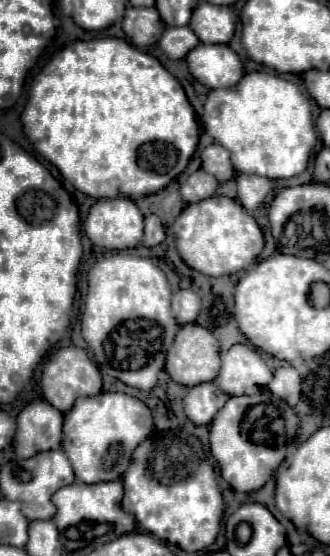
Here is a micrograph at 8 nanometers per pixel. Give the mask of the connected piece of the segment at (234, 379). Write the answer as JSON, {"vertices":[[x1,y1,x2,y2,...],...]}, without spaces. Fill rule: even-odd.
{"vertices":[[234,344,228,352,222,352,222,368,218,378,214,380,220,390,224,390,230,396,242,396,242,394,258,394,266,384,272,380,272,370,266,366,266,362,258,356,258,352,244,344]]}

